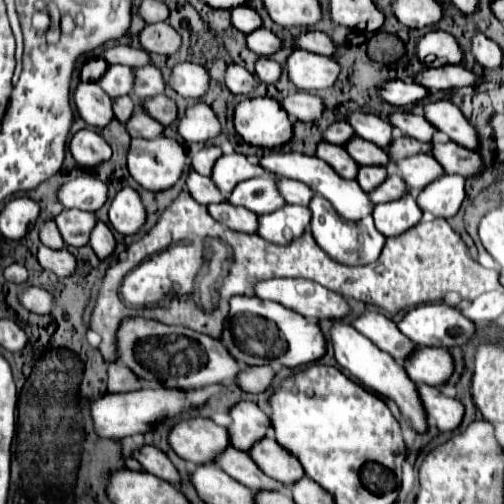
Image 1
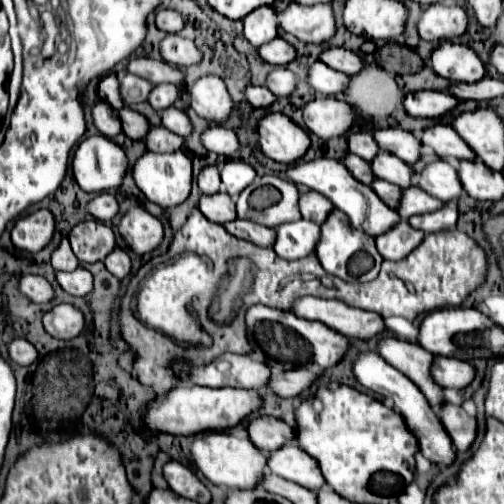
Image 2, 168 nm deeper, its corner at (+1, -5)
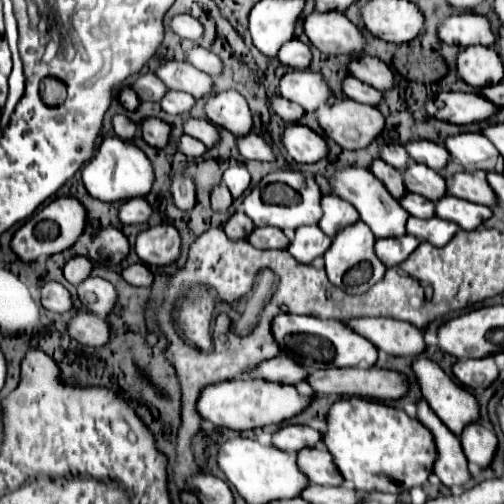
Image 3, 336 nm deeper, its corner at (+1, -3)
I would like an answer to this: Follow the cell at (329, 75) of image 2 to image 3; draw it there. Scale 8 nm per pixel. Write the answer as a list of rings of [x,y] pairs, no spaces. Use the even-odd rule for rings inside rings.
[[[344,76],[342,78],[342,92],[352,100],[362,102],[362,104],[370,104],[370,106],[374,106],[380,100],[380,96],[378,96],[380,90],[356,80],[354,76]]]

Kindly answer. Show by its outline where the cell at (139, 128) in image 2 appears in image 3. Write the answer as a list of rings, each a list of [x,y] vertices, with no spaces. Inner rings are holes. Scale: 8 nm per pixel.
[[[146,118],[138,124],[138,132],[146,144],[150,144],[154,148],[162,148],[168,144],[170,126],[158,118]]]

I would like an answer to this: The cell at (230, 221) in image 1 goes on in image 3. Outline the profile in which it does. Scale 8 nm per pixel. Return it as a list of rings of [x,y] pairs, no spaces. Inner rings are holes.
[[[262,226],[262,228],[254,228],[246,240],[260,250],[282,250],[288,246],[288,238],[284,236],[284,232],[280,228],[274,226]]]

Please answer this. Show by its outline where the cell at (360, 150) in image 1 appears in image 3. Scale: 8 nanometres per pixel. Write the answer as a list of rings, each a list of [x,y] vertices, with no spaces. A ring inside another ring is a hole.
[[[412,162],[412,164],[406,164],[406,168],[400,168],[398,172],[400,172],[402,182],[408,192],[420,194],[428,200],[438,200],[438,198],[446,196],[444,178],[438,172],[426,168],[424,164]]]

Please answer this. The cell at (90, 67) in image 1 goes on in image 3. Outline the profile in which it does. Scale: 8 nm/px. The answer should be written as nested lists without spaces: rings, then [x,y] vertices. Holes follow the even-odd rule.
[[[124,88],[122,92],[120,92],[120,96],[118,96],[118,100],[120,100],[120,104],[126,108],[126,110],[136,110],[136,106],[140,104],[140,100],[138,100],[138,96],[132,92],[132,88]]]

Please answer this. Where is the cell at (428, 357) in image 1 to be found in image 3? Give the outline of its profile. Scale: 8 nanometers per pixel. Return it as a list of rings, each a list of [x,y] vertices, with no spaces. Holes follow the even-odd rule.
[[[492,356],[480,358],[480,360],[458,360],[452,366],[452,374],[464,386],[474,388],[474,390],[484,390],[496,380],[498,366],[494,364]]]

